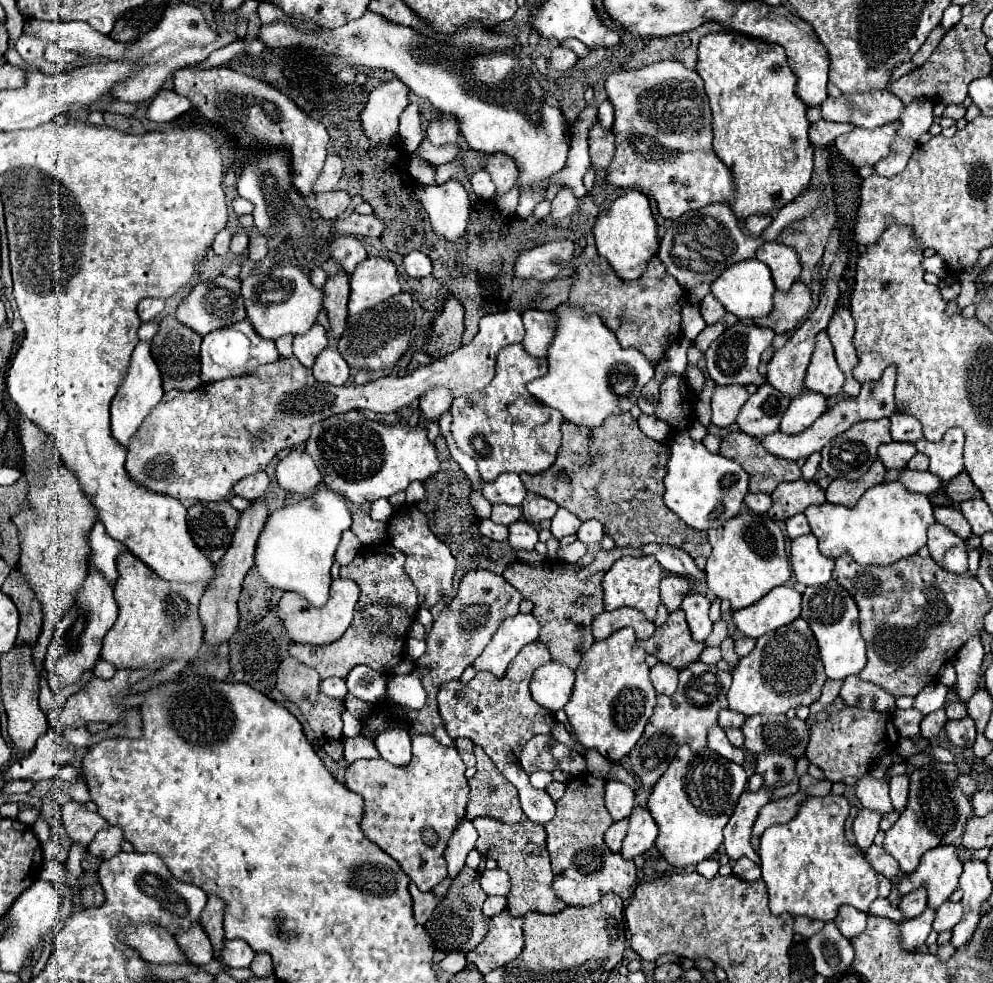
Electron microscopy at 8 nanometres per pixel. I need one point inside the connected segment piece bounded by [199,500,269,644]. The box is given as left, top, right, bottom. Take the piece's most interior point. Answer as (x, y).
(218, 609)

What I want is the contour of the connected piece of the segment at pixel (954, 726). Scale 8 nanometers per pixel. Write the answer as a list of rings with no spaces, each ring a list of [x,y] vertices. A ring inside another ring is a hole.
[[[971,718],[963,720],[949,720],[945,724],[945,732],[951,744],[961,748],[971,748],[975,744],[975,724]]]

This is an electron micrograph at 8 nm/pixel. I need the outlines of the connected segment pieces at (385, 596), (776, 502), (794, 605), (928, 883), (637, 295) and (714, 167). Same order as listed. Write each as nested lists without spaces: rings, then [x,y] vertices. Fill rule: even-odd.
[[[367,546],[361,548],[355,560],[349,566],[341,566],[341,578],[357,582],[361,588],[359,602],[355,606],[355,618],[353,624],[347,628],[347,632],[331,644],[325,646],[309,646],[309,644],[291,644],[289,654],[303,662],[309,668],[315,668],[321,678],[337,676],[347,678],[349,670],[353,666],[365,664],[375,668],[381,674],[391,674],[395,666],[403,660],[403,648],[407,638],[407,628],[417,618],[417,590],[413,588],[409,576],[403,570],[405,556],[403,552],[395,550],[393,546]],[[387,548],[393,550],[393,554],[387,554]]]
[[[781,482],[775,492],[771,494],[773,506],[769,508],[767,516],[775,522],[783,522],[793,514],[803,512],[809,504],[823,504],[825,492],[817,488],[815,482]]]
[[[777,586],[759,602],[733,612],[735,626],[749,638],[761,638],[799,618],[801,594],[791,586]]]
[[[939,846],[937,850],[925,852],[921,866],[917,866],[913,874],[903,874],[897,890],[901,896],[905,896],[917,888],[925,888],[927,906],[937,910],[959,888],[961,870],[963,864],[955,854],[955,846]]]
[[[579,256],[577,264],[567,266],[563,276],[571,276],[573,284],[569,290],[569,302],[577,302],[585,314],[597,314],[605,326],[613,328],[621,346],[631,346],[639,350],[649,362],[657,364],[667,346],[681,338],[681,308],[687,302],[687,294],[681,284],[669,276],[665,264],[655,256],[645,274],[637,280],[625,282],[617,278],[613,268],[603,256],[587,258]]]
[[[663,60],[639,70],[621,70],[605,82],[607,100],[615,108],[615,154],[607,168],[605,182],[617,188],[637,188],[653,194],[661,218],[677,220],[681,214],[703,208],[715,202],[733,198],[733,182],[729,168],[715,156],[711,148],[711,108],[703,90],[703,80],[697,72],[687,70],[681,62]]]

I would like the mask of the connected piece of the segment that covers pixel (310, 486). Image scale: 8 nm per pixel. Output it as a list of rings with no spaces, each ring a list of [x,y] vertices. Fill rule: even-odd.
[[[293,450],[277,464],[277,482],[287,492],[311,496],[313,490],[321,484],[321,472],[307,452]]]

